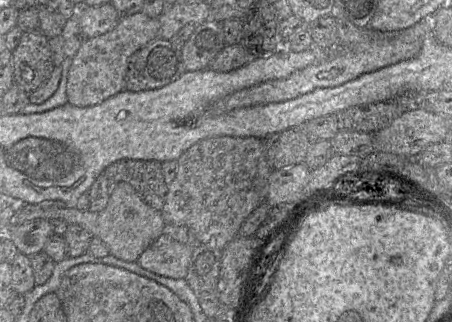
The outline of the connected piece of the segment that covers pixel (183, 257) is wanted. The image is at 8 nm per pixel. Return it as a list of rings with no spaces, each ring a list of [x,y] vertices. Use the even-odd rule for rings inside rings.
[[[161,234],[137,259],[144,269],[157,275],[185,279],[196,246],[182,244]]]

